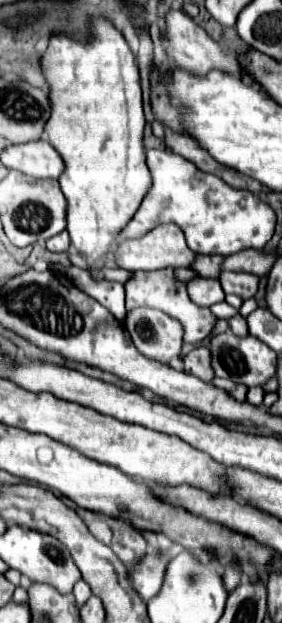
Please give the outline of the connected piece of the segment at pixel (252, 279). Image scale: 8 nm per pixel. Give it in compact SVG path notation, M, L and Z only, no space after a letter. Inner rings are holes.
M224 271L220 277L224 293L234 293L242 299L250 299L258 291L258 275L252 273L236 273L236 271Z

